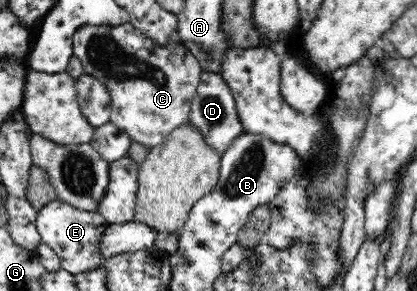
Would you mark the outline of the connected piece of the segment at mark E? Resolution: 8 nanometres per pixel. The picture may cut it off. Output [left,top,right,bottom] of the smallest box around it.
[36,199,108,275]

